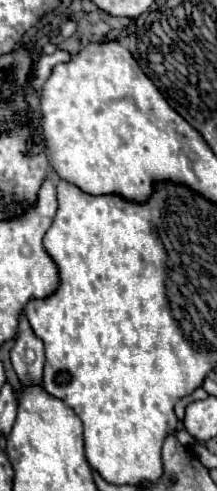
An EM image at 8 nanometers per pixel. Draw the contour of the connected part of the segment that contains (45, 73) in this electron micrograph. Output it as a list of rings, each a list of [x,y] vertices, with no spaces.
[[[55,51],[55,53],[51,53],[51,55],[43,55],[43,57],[35,63],[35,67],[33,67],[33,79],[29,81],[31,87],[33,87],[33,91],[39,91],[39,89],[43,87],[43,83],[47,81],[47,77],[51,75],[51,69],[53,69],[57,63],[67,61],[69,57],[71,57],[71,55],[65,53],[65,51]]]

